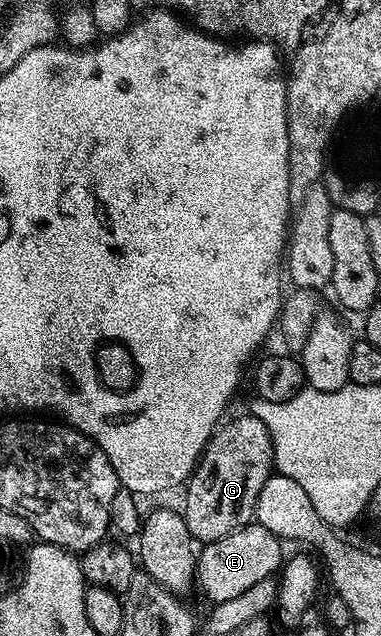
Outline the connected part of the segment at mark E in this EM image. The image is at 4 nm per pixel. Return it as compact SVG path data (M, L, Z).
M250 524L214 542L204 543L197 556L196 585L210 598L210 603L234 599L247 588L252 588L265 577L274 577L283 565L282 539L276 538L267 528Z

